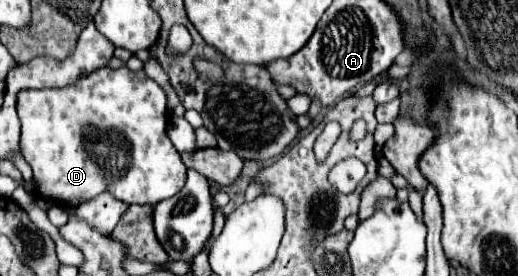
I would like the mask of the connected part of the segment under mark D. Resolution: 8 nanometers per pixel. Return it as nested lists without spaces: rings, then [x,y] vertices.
[[[102,67],[96,69],[90,75],[80,77],[80,81],[60,87],[60,89],[30,89],[30,91],[20,91],[18,93],[18,117],[22,123],[22,137],[20,137],[20,153],[26,159],[26,163],[32,167],[34,171],[34,179],[32,179],[32,191],[38,197],[50,199],[58,205],[82,205],[86,201],[92,201],[94,197],[98,197],[100,193],[112,193],[112,197],[118,197],[118,201],[124,201],[128,205],[132,203],[140,203],[140,205],[156,205],[164,199],[170,199],[172,195],[176,195],[184,183],[186,183],[186,165],[180,159],[180,153],[176,151],[176,147],[172,145],[168,131],[166,131],[166,113],[168,113],[168,99],[164,89],[150,79],[144,71],[130,71],[128,67],[120,67],[120,69],[110,69],[110,67]]]

